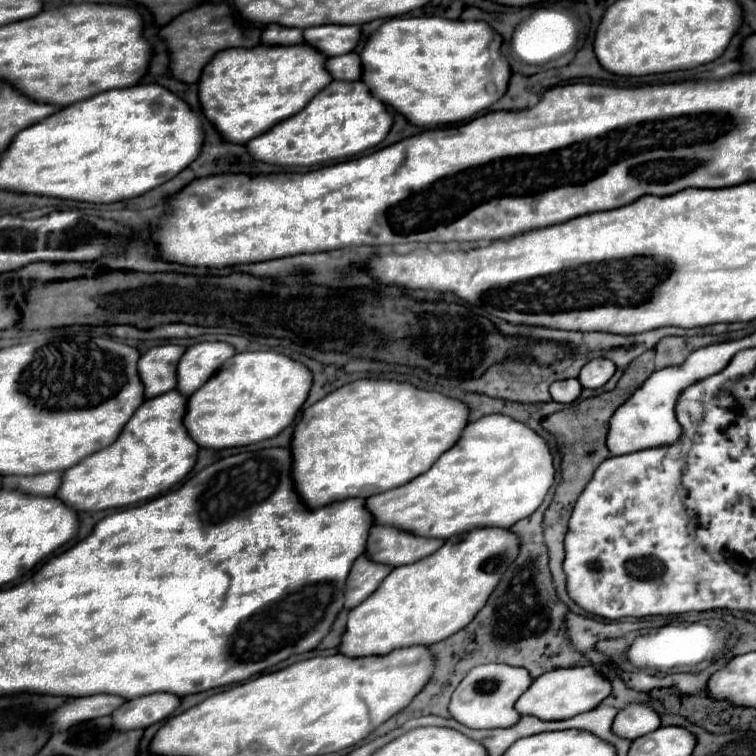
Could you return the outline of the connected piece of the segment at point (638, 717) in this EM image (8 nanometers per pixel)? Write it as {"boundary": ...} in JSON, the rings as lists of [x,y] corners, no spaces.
{"boundary":[[[631,704],[619,710],[611,730],[615,730],[615,734],[619,734],[621,738],[635,740],[657,730],[659,726],[661,726],[661,718],[653,708],[649,708],[647,704]]]}

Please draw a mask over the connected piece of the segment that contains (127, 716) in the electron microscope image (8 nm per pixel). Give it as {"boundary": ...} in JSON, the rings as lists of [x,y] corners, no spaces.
{"boundary":[[[149,694],[149,696],[139,696],[133,700],[127,700],[115,714],[111,714],[111,724],[115,730],[127,732],[127,730],[137,730],[137,728],[147,728],[169,714],[179,706],[179,696],[173,694]]]}

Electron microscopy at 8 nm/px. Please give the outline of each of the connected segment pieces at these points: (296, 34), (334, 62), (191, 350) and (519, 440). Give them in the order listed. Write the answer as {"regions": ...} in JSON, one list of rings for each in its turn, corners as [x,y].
{"regions":[[[[269,24],[261,34],[261,44],[265,46],[293,46],[303,42],[303,30],[283,28],[279,24]]],[[[351,52],[335,58],[327,58],[327,72],[333,80],[359,80],[361,78],[361,58]]],[[[197,342],[189,346],[177,366],[177,390],[183,396],[191,396],[233,354],[235,348],[227,342]]],[[[491,414],[467,424],[457,444],[449,448],[443,456],[439,456],[439,460],[425,474],[413,478],[405,486],[367,498],[365,506],[371,512],[375,526],[383,526],[383,522],[395,522],[395,526],[403,526],[403,530],[411,530],[411,534],[447,540],[451,536],[467,534],[475,528],[511,528],[515,522],[527,518],[539,508],[547,490],[553,484],[553,474],[553,456],[541,436],[509,416]]]]}

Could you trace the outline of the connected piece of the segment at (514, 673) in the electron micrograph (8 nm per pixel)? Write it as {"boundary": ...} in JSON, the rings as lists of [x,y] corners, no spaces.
{"boundary":[[[505,664],[477,666],[463,678],[463,682],[453,692],[449,702],[449,714],[457,722],[473,730],[515,726],[515,722],[519,722],[519,714],[513,708],[513,704],[531,686],[531,682],[533,680],[527,674],[527,670],[521,670],[515,666],[505,666]]]}

